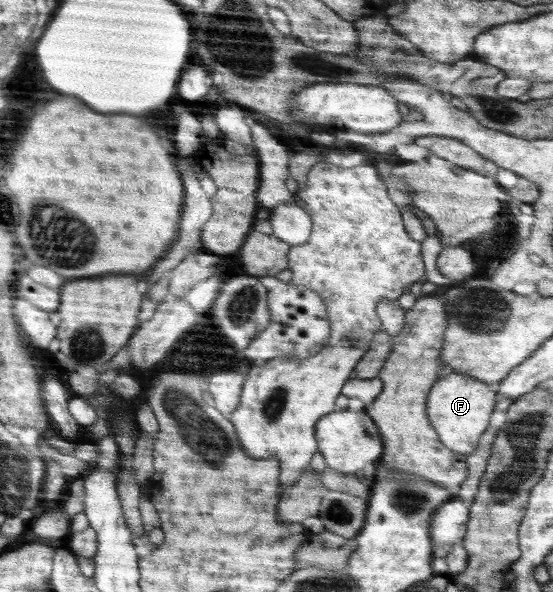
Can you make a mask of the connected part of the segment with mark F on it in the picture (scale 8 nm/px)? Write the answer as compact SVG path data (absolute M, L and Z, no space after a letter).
M446 372L432 385L425 411L439 441L451 451L466 456L477 449L481 435L489 426L496 401L497 392L491 390L489 384L465 374Z

